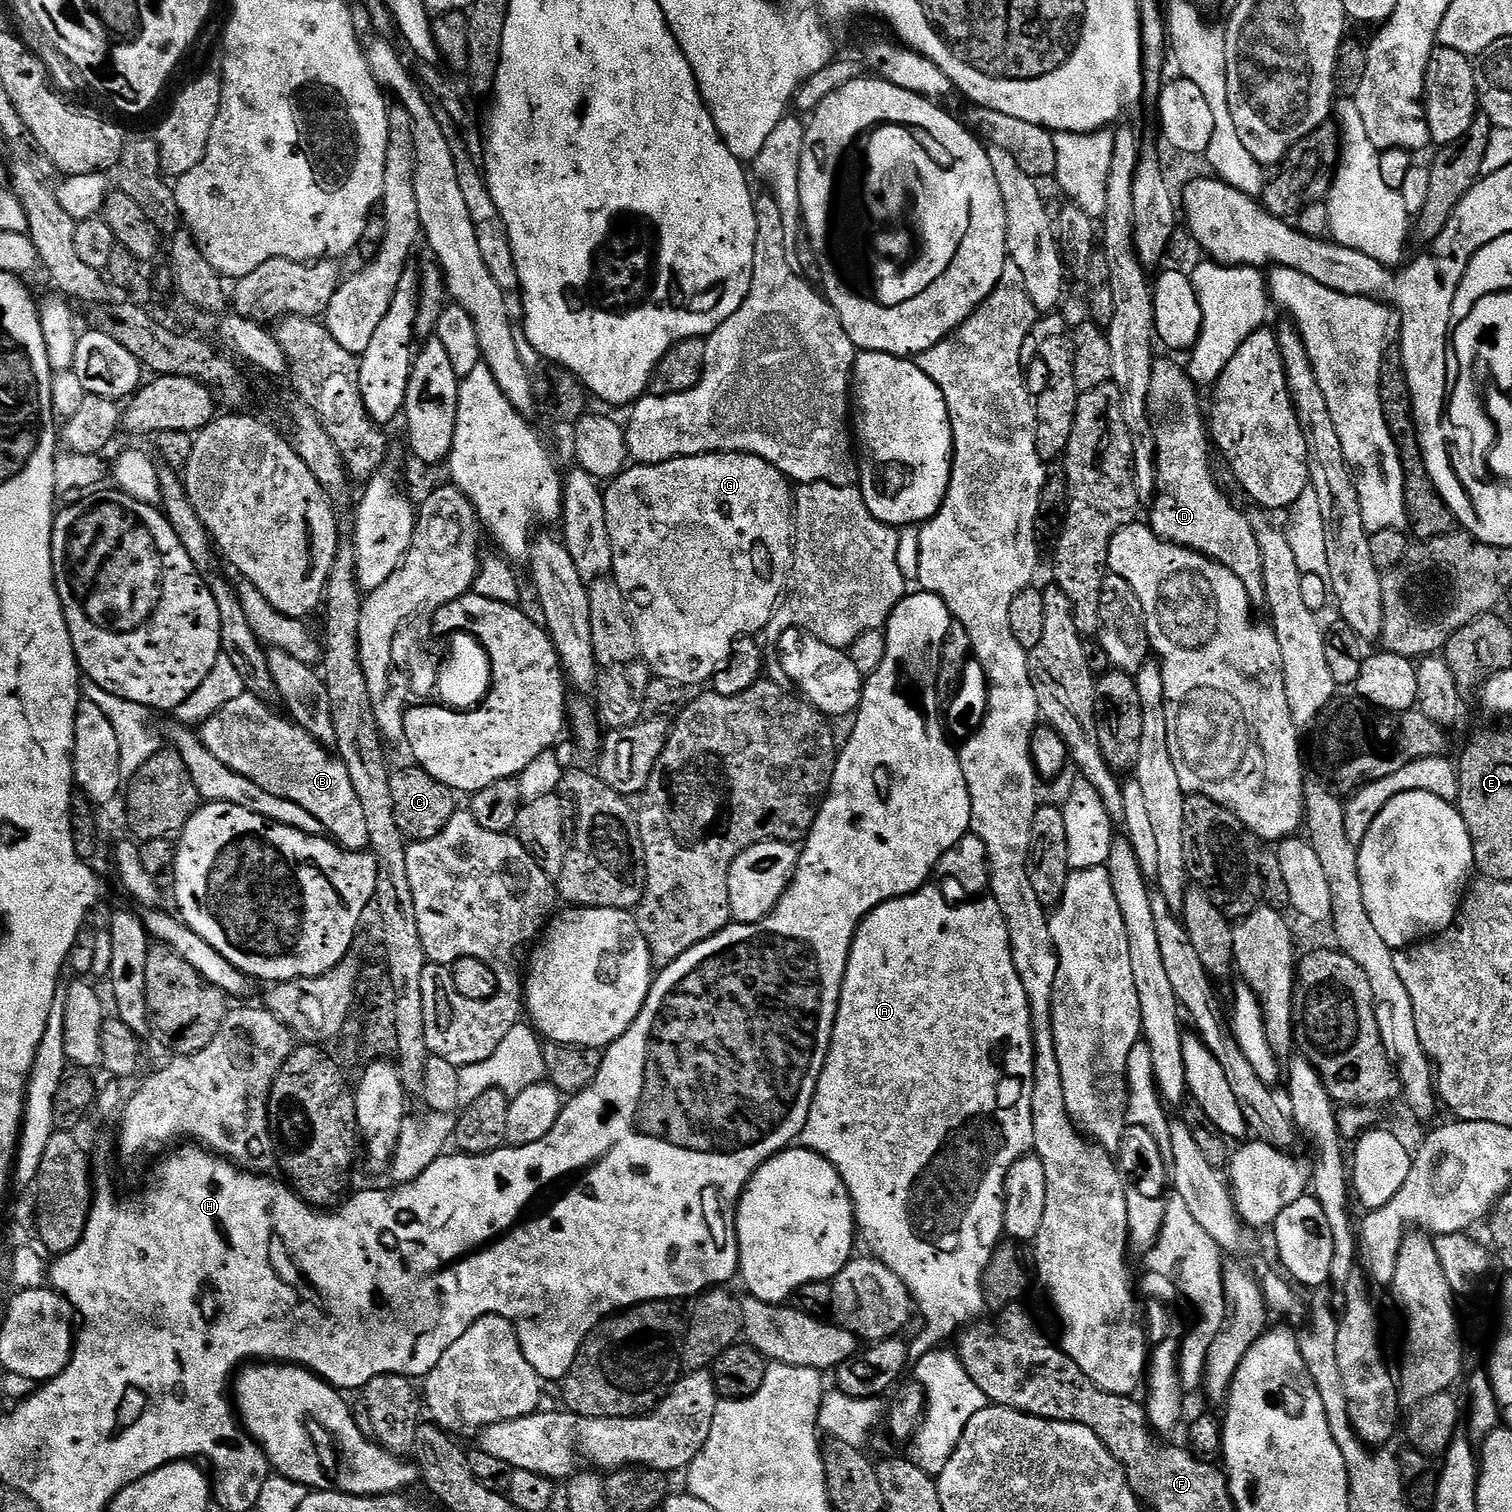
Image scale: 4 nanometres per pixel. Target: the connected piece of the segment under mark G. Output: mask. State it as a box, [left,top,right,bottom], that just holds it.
[604,452,794,686]

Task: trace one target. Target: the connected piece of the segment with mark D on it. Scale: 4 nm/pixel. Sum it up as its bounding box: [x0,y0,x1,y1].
[1148,359,1264,602]

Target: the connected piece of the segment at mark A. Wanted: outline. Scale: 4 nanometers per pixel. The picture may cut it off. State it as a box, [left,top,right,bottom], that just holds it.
[799,886,1036,1350]

